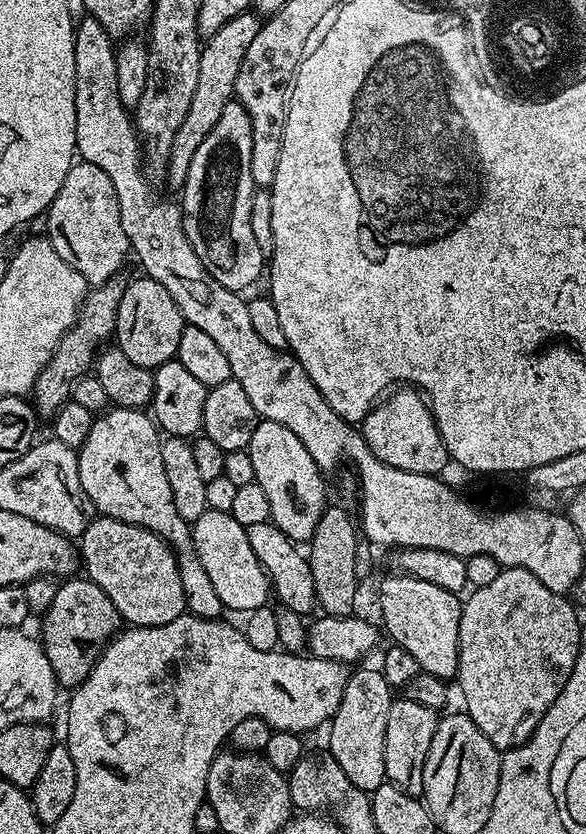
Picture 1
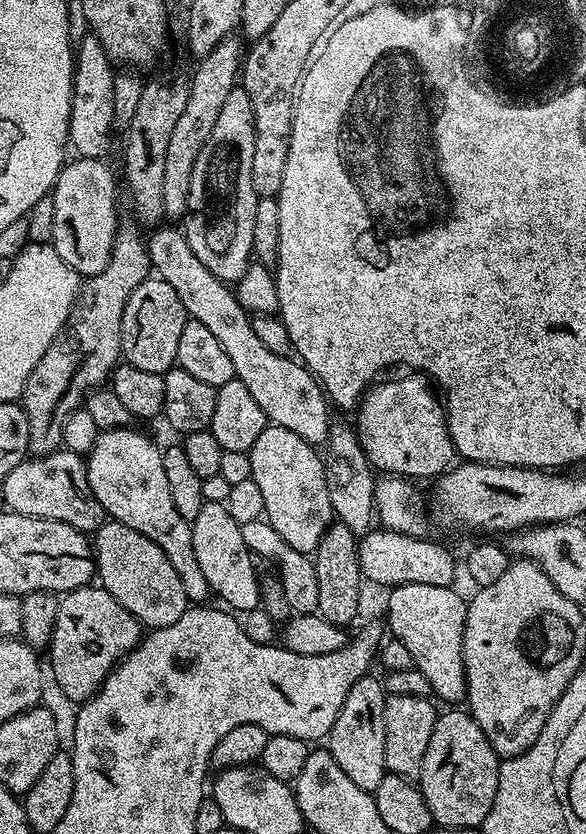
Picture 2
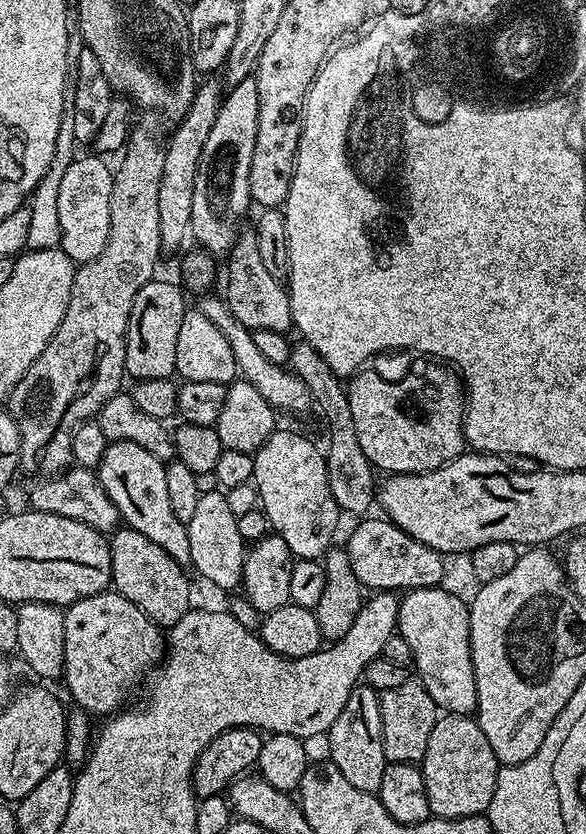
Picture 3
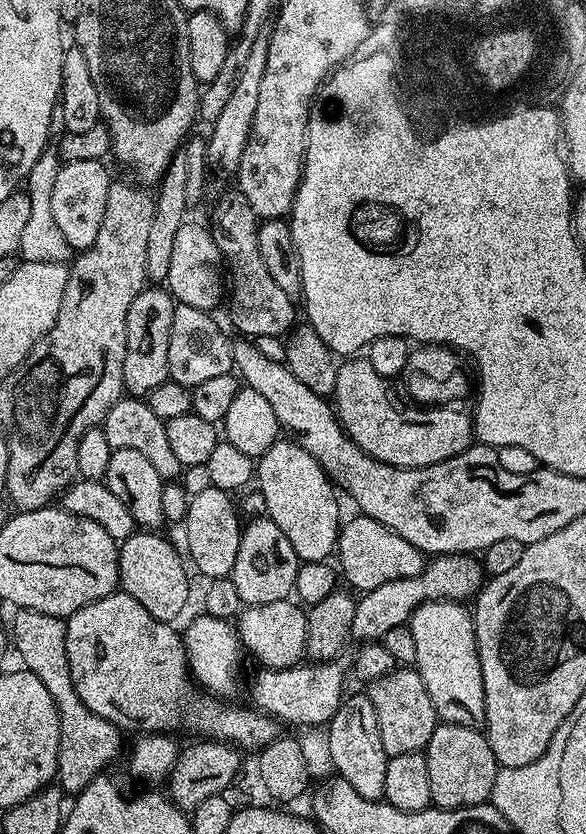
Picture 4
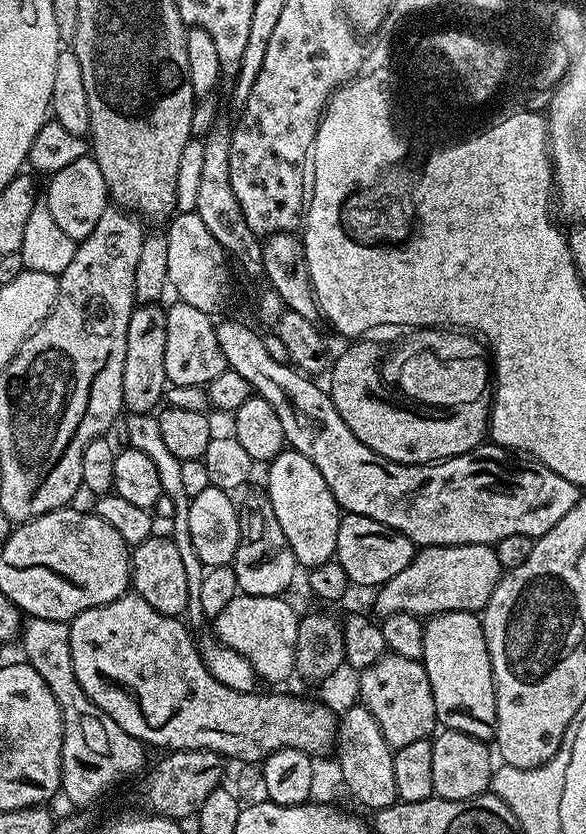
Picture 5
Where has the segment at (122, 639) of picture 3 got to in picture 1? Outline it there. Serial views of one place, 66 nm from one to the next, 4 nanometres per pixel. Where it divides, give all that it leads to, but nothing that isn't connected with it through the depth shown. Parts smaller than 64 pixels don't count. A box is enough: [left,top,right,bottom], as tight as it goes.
[42,578,122,690]

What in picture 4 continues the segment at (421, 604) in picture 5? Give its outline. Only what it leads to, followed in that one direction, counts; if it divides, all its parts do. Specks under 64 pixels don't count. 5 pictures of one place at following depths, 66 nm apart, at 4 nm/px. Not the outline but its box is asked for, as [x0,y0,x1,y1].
[352,554,482,642]

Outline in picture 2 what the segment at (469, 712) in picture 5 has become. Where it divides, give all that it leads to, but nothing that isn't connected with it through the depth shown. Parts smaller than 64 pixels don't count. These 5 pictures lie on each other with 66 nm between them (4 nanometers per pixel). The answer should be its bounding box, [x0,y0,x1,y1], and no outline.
[387,584,468,701]

